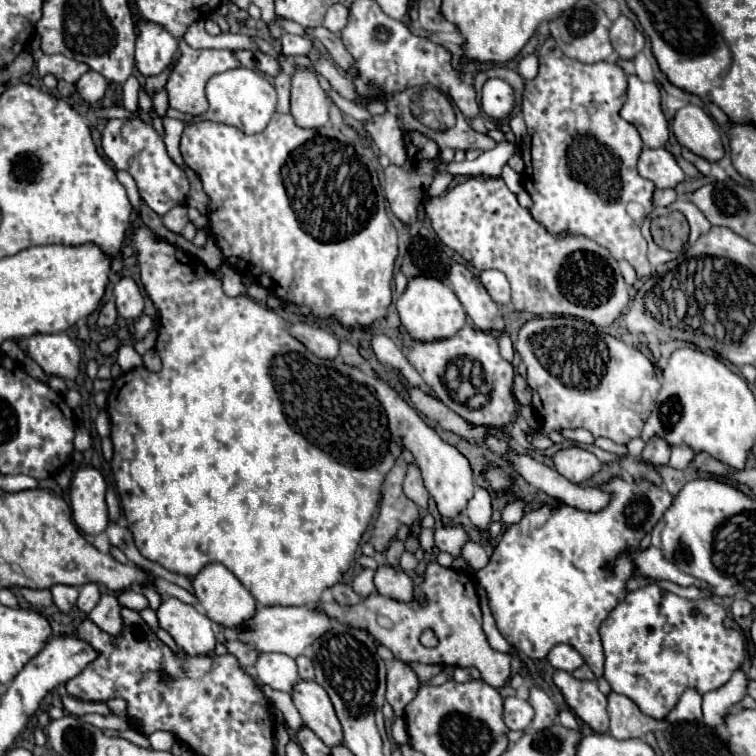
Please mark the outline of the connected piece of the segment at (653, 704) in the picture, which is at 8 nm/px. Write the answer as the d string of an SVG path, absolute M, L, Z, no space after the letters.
M646 585L626 595L622 603L602 621L600 637L604 645L604 677L610 683L612 691L630 697L646 715L656 719L664 719L668 711L676 705L676 699L688 687L700 687L700 691L708 693L712 689L722 687L730 675L744 661L744 637L734 629L724 627L726 611L714 599L698 599L688 601L670 591L664 591L658 585Z

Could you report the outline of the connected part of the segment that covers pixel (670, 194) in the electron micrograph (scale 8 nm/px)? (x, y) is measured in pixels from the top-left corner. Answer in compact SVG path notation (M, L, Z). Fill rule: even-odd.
M656 189L656 193L654 193L654 203L656 205L668 205L668 203L672 203L676 199L676 191L672 191L672 189L664 189L664 191L660 191L660 189Z

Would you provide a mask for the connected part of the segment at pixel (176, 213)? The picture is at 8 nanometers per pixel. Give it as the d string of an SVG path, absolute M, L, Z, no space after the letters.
M186 203L174 205L162 219L164 219L164 225L166 225L170 231L180 233L180 231L184 229L184 225L188 223L188 207L186 207Z

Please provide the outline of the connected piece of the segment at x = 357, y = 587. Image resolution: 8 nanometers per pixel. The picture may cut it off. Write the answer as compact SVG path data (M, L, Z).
M364 569L360 575L356 575L356 579L352 581L352 587L354 591L360 595L360 597L368 597L370 593L376 593L374 589L374 583L372 583L372 577L374 577L374 571L372 569Z

